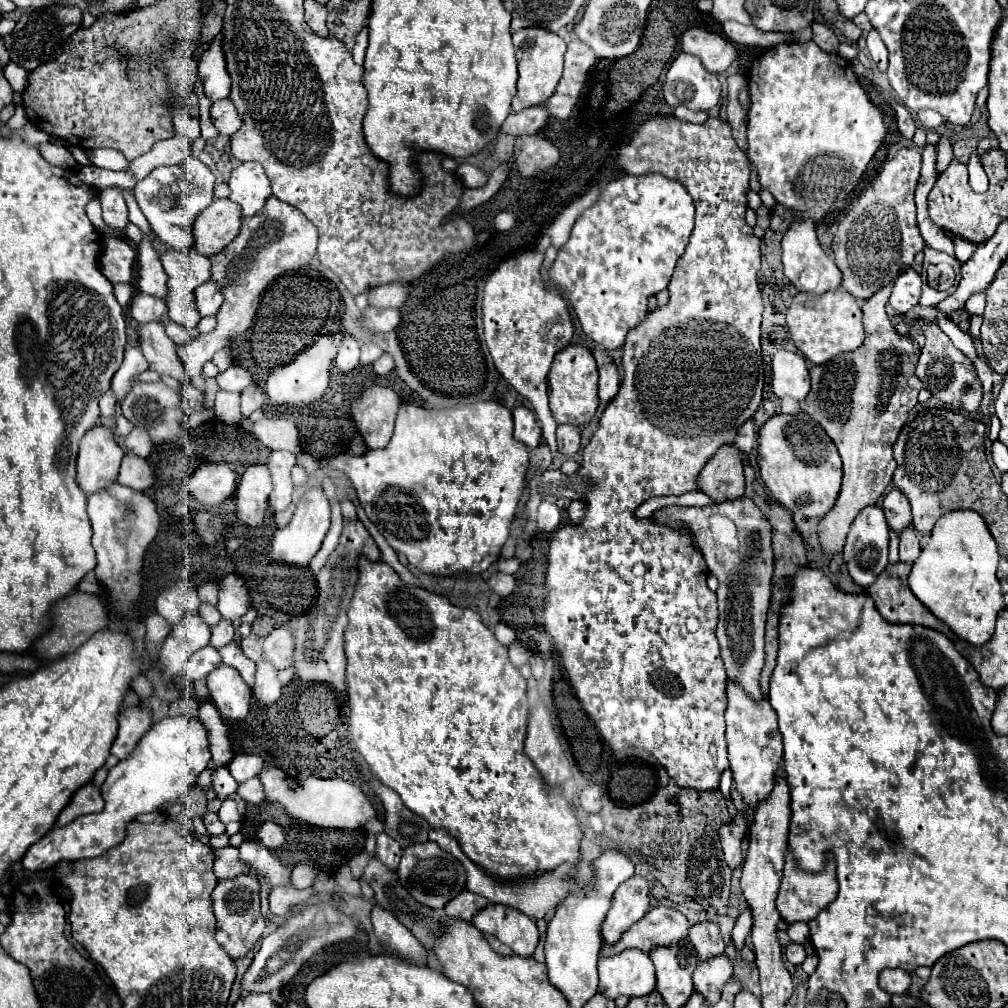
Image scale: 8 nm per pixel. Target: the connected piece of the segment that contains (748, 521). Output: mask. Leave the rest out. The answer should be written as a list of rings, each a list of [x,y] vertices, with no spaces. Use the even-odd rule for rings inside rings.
[[[746,496],[726,500],[712,506],[664,506],[652,514],[652,520],[676,528],[676,530],[688,530],[694,536],[694,548],[702,552],[708,570],[712,576],[716,576],[720,588],[718,588],[718,642],[722,650],[722,660],[728,678],[734,678],[754,700],[760,700],[760,670],[764,666],[764,626],[766,626],[766,612],[770,604],[770,592],[772,592],[772,572],[774,572],[774,556],[772,556],[772,526],[768,524],[766,516],[760,512],[760,508],[748,500]],[[712,514],[722,514],[730,518],[736,524],[738,530],[738,550],[730,550],[726,546],[720,546],[710,532],[708,518]]]

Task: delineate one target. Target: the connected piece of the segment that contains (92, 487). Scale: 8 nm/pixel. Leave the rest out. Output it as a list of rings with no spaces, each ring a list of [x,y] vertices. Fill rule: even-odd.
[[[102,424],[92,426],[80,440],[78,452],[78,484],[86,494],[112,484],[118,476],[124,450],[116,442],[112,430]]]

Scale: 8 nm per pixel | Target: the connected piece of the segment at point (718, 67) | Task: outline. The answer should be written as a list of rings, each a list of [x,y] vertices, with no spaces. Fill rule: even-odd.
[[[690,28],[690,30],[686,30],[684,36],[682,36],[682,50],[688,52],[688,54],[698,56],[698,58],[702,60],[704,68],[706,68],[708,72],[714,72],[714,74],[726,70],[726,68],[736,60],[736,56],[738,56],[738,54],[736,54],[736,48],[734,48],[726,38],[722,38],[722,36],[716,34],[716,32],[706,32],[704,28]]]

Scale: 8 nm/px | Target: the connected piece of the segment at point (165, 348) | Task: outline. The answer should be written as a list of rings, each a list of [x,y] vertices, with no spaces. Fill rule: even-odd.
[[[150,322],[140,326],[140,348],[152,370],[176,378],[180,384],[188,382],[190,376],[176,356],[176,344],[166,336],[162,322]]]

